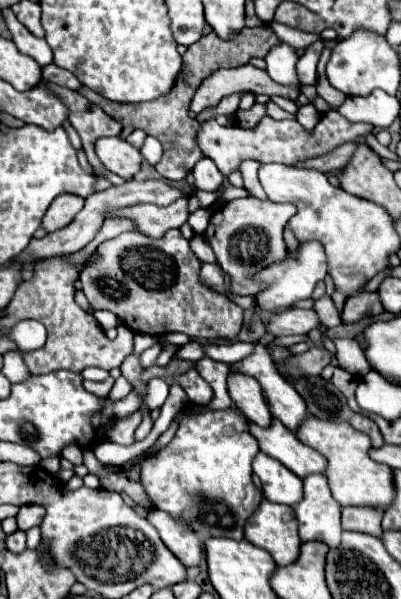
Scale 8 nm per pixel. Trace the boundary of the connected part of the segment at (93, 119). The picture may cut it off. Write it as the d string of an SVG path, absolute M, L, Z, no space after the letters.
M49 84L49 86L51 86L51 90L65 92L63 102L67 102L67 108L71 110L69 122L77 130L77 134L81 136L83 150L87 154L89 164L95 168L97 174L101 174L103 164L99 162L99 158L93 152L93 142L95 142L95 138L101 138L101 136L119 136L119 132L121 132L119 122L113 120L111 116L107 116L99 106L91 104L79 92L73 92L69 88L61 88L55 84Z

